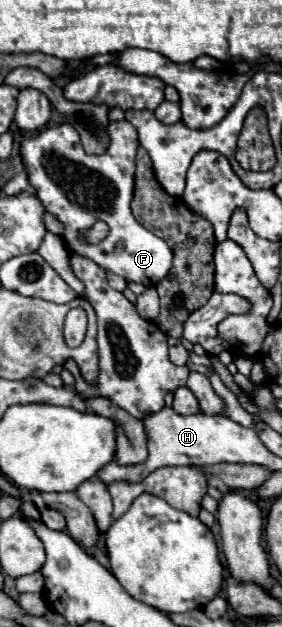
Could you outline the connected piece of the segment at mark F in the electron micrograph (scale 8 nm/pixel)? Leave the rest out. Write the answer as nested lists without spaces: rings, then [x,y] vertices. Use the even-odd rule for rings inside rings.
[[[126,120],[110,122],[108,134],[112,144],[102,156],[88,156],[82,150],[80,136],[70,124],[44,128],[36,134],[16,134],[20,156],[26,166],[30,184],[46,210],[62,222],[64,242],[70,252],[96,262],[102,270],[110,270],[128,282],[144,286],[158,284],[172,268],[172,250],[168,244],[146,230],[132,214],[130,202],[134,192],[134,158],[138,150],[138,134]],[[96,220],[110,226],[110,234],[100,244],[84,244],[78,240],[78,230],[90,228]]]

